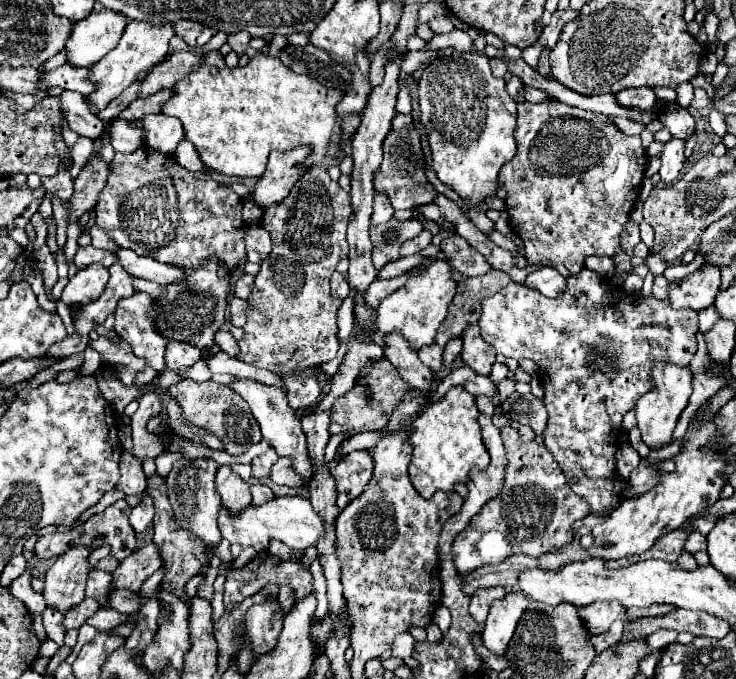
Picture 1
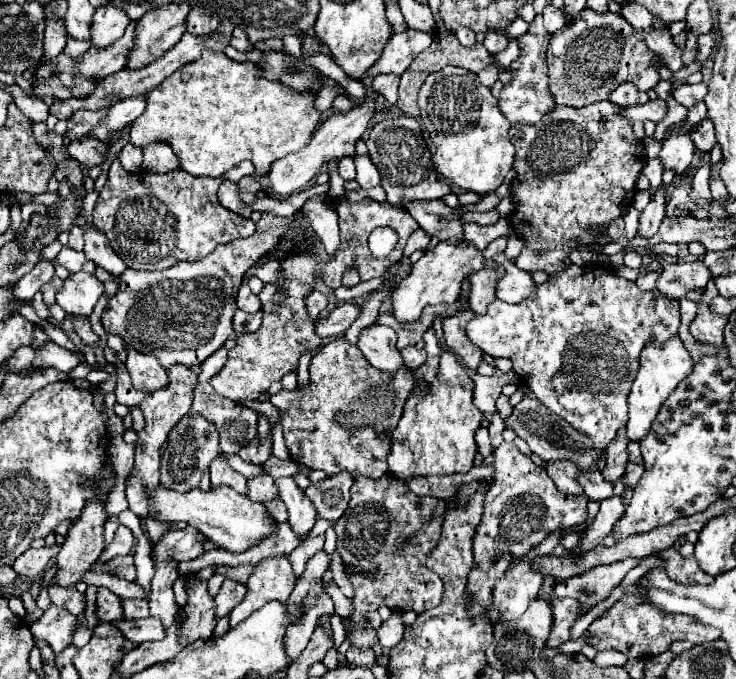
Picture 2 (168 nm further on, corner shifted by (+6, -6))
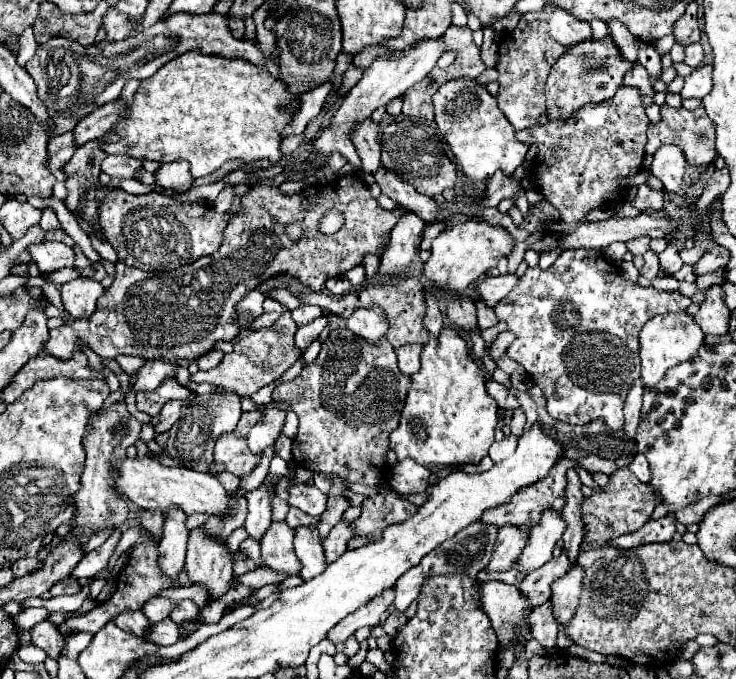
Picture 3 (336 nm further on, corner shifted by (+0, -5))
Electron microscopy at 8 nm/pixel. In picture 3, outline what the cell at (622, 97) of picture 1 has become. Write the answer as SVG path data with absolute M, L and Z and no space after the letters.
M637 64L627 76L625 76L625 82L623 82L625 86L633 86L633 88L637 88L639 92L641 92L641 96L655 96L655 90L653 90L653 86L651 86L651 78L649 78L649 74L647 74L647 70L641 66L641 64Z

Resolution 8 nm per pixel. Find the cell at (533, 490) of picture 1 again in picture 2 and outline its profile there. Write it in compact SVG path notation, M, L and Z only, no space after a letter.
M501 443L495 451L495 473L493 483L485 493L483 519L475 533L475 563L485 571L503 553L509 551L513 557L523 557L529 549L543 543L543 539L555 529L567 529L585 521L587 497L567 495L557 489L545 469L537 467L527 455L523 455L515 443Z

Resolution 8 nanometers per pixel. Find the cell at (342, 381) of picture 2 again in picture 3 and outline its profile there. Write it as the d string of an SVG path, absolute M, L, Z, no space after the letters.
M337 328L331 330L313 364L303 368L295 380L277 384L273 390L273 402L287 404L299 416L293 460L301 468L335 474L335 482L339 482L331 486L327 510L317 524L321 540L349 508L341 482L379 484L385 478L389 434L397 428L409 386L411 378L397 370L397 354L387 338L371 346L351 330Z

